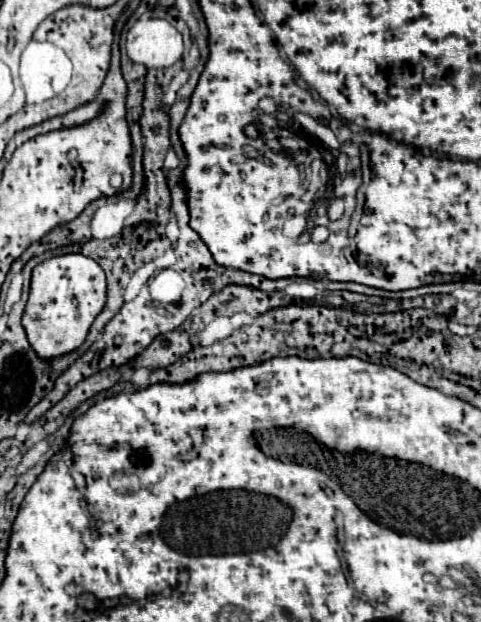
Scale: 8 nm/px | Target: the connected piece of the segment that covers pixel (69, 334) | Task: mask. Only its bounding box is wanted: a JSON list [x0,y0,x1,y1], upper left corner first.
[23,253,105,361]

